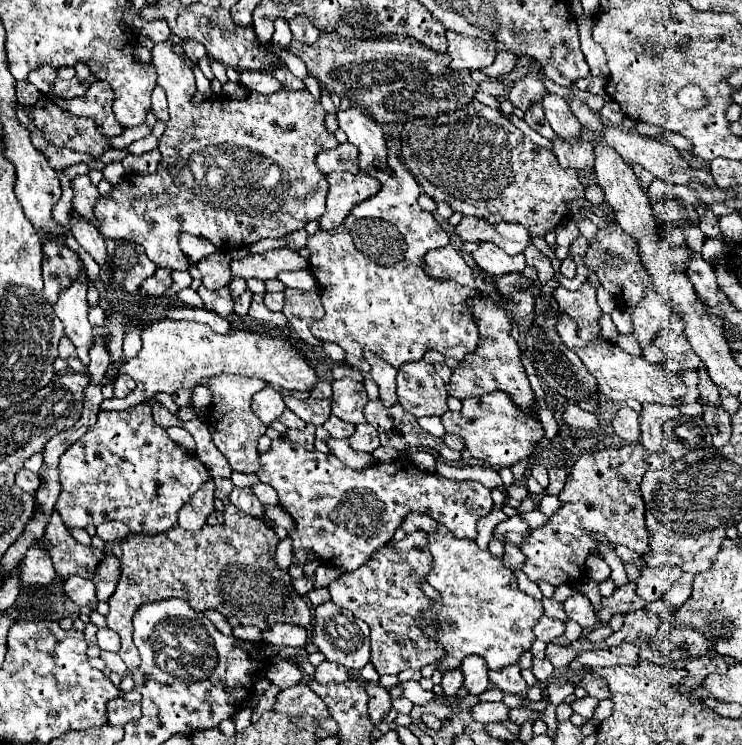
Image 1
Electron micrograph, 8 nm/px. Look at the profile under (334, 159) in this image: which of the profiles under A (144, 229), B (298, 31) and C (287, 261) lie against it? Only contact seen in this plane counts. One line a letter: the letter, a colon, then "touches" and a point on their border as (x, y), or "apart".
A: touches (315, 157)
B: apart
C: apart

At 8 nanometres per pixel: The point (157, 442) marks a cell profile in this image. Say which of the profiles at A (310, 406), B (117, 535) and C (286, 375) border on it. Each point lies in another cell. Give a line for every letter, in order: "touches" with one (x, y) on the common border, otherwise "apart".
A: apart
B: touches (118, 521)
C: touches (123, 409)

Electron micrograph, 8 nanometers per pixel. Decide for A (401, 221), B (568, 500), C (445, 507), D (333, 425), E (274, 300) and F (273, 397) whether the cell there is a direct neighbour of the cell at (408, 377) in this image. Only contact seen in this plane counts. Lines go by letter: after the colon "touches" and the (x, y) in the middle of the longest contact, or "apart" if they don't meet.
A: touches (410, 361)
B: apart
C: apart
D: apart
E: apart
F: apart

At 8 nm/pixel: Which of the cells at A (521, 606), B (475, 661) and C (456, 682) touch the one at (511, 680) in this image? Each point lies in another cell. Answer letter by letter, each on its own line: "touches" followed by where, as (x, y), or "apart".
A: touches (502, 667)
B: touches (488, 678)
C: apart

